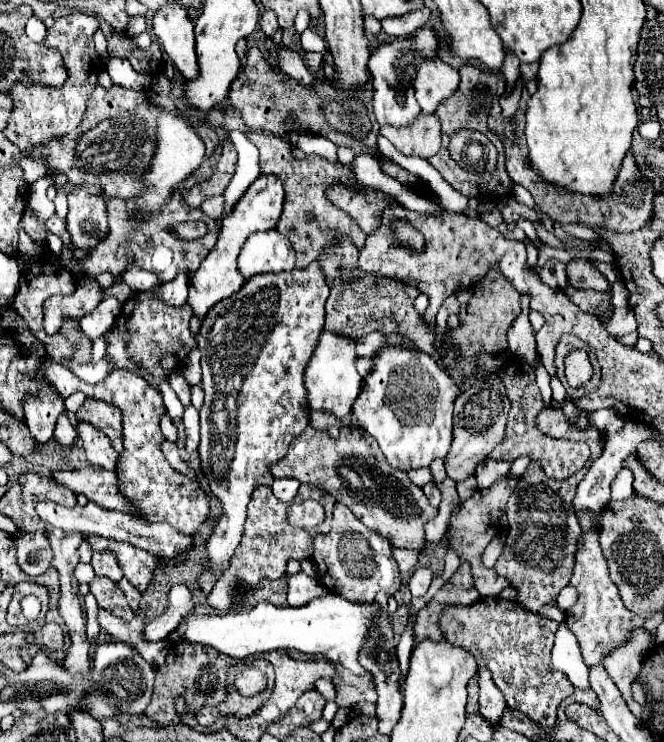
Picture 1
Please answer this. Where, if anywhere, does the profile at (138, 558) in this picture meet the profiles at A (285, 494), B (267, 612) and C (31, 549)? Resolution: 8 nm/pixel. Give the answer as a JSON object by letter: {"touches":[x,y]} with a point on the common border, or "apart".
{"A":"apart","B":"apart","C":"apart"}

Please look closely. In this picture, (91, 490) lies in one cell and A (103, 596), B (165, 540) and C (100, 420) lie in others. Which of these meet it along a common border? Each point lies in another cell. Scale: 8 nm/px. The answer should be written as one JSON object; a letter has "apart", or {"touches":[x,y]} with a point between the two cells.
{"A":"apart","B":{"touches":[113,509]},"C":"apart"}

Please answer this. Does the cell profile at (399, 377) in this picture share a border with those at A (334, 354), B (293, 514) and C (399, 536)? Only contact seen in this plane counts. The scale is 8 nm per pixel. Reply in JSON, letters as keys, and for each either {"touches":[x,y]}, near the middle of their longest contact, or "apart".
{"A":{"touches":[357,395]},"B":"apart","C":{"touches":[381,449]}}

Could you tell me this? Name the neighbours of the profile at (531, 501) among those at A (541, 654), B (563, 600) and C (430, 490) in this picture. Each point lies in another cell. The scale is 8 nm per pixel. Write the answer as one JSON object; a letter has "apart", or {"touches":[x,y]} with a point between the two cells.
{"A":{"touches":[525,607]},"B":{"touches":[559,591]},"C":"apart"}

